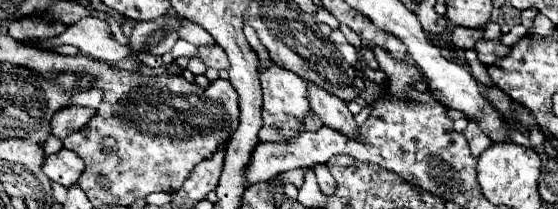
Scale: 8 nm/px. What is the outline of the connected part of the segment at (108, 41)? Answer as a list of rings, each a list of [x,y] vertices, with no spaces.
[[[86,16],[86,18],[78,20],[76,24],[66,26],[66,30],[54,38],[32,40],[32,42],[36,42],[42,48],[56,48],[62,44],[72,44],[72,46],[80,48],[80,52],[84,52],[96,60],[110,62],[110,64],[128,56],[128,48],[118,44],[112,36],[110,26],[96,16]]]

